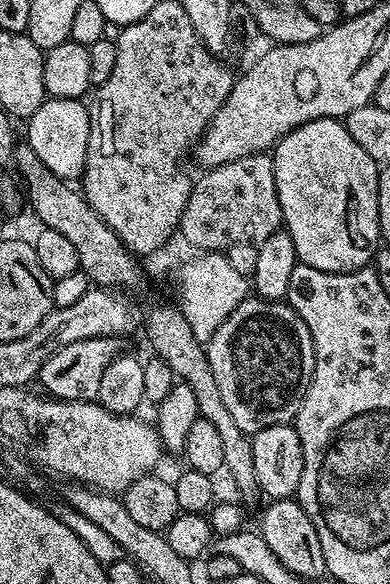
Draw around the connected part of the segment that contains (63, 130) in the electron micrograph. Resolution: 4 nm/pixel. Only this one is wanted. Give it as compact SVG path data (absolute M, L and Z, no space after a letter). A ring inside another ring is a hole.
M44 99L41 109L26 120L25 142L32 147L45 167L64 181L78 180L85 169L89 149L91 112L83 99Z

